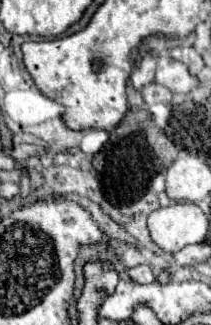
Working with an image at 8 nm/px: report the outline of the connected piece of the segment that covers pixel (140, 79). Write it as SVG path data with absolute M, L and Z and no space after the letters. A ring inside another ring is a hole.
M153 51L145 53L145 55L141 57L139 67L135 67L133 73L131 73L131 83L133 83L133 87L135 87L135 89L141 89L141 87L153 83L155 67L157 67L157 57L155 57L155 53L153 53Z

